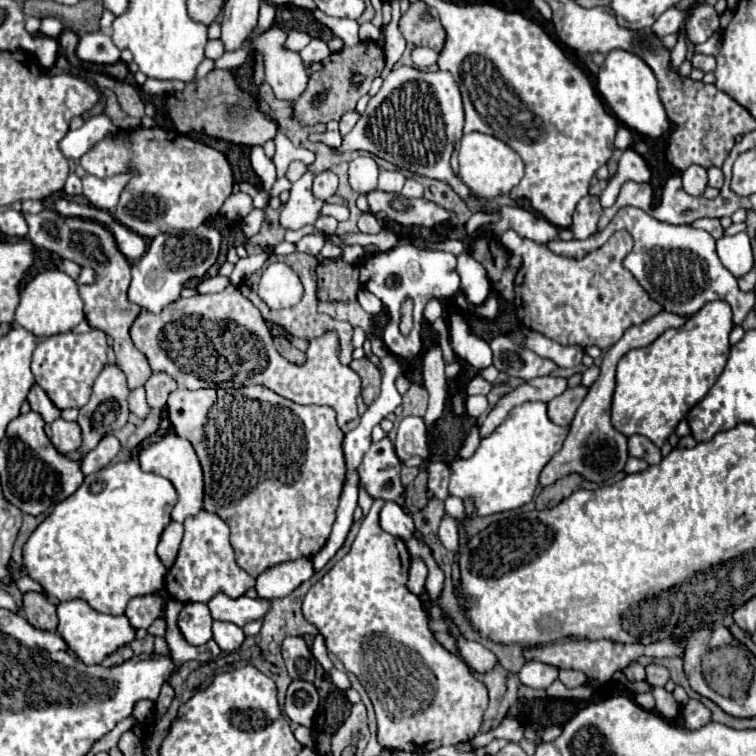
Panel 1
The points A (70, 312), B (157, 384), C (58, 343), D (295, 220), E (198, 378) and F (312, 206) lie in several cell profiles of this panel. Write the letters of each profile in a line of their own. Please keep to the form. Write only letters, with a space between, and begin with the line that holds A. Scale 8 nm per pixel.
A
B
C
D F
E

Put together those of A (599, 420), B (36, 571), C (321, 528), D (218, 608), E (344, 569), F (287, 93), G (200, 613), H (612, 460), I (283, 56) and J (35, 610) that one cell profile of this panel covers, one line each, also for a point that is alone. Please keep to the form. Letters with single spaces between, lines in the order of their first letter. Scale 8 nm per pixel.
A H
B
C
D
E
F I
G
J

